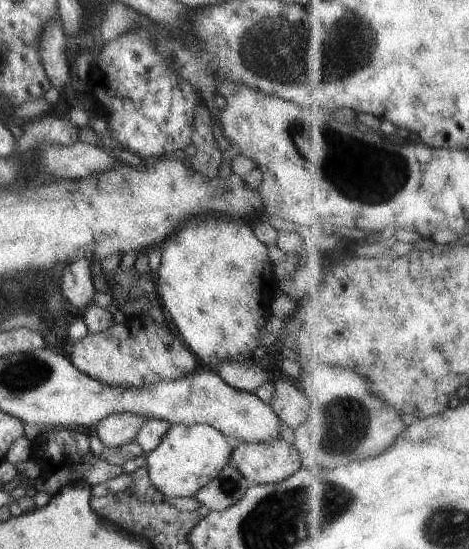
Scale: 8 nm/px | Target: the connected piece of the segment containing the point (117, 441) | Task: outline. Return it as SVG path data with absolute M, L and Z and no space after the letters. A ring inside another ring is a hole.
M119 412L103 418L101 422L96 424L95 434L99 436L99 440L107 446L107 448L117 448L128 442L136 440L141 426L145 424L147 416L137 416L135 412Z

